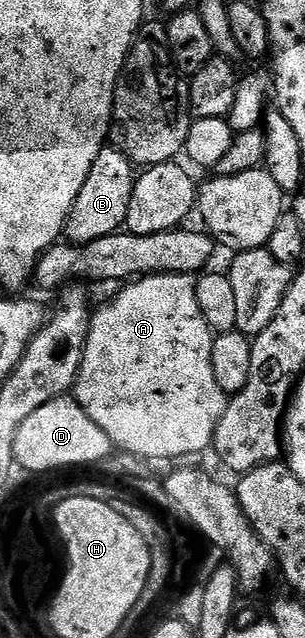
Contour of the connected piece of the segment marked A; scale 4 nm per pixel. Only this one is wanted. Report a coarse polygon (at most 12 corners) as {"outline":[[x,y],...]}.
{"outline":[[195,278],[96,309],[73,397],[116,447],[204,452],[229,398]]}

